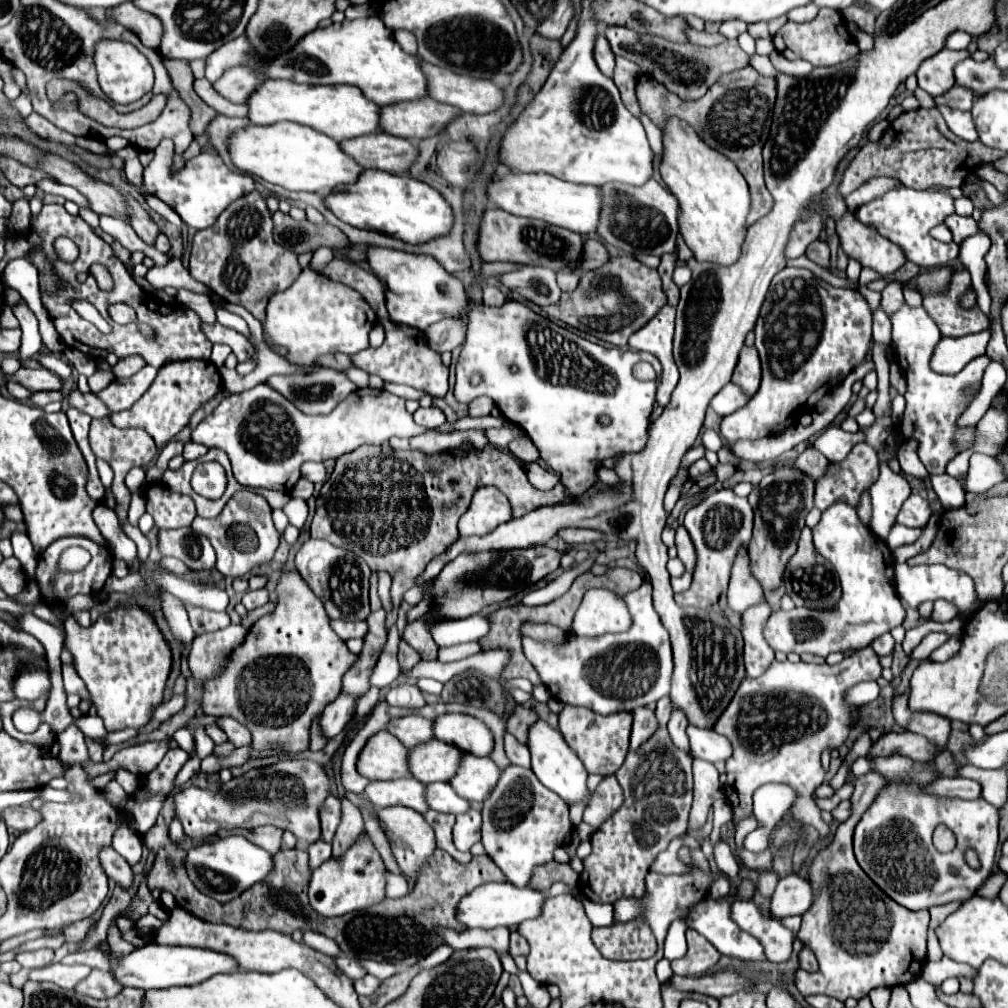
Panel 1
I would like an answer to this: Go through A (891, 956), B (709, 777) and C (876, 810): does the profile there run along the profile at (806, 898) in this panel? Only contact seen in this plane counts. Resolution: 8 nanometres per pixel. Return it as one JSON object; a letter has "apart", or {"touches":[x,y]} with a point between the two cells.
{"A":{"touches":[814,895]},"B":"apart","C":"apart"}

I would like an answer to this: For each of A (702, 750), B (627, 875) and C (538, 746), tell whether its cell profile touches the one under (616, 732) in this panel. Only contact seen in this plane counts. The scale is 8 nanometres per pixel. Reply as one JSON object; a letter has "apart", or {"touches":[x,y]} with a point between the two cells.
{"A":"apart","B":{"touches":[622,762]},"C":{"touches":[574,750]}}

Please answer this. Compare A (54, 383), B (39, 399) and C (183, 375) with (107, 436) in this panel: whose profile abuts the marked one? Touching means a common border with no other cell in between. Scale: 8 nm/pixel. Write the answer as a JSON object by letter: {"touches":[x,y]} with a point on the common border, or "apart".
{"A":"apart","B":"apart","C":{"touches":[135,428]}}

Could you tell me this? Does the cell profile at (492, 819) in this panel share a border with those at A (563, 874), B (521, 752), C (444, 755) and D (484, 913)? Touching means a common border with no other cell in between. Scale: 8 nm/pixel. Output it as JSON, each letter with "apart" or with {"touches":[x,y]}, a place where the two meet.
{"A":{"touches":[544,863]},"B":{"touches":[520,766]},"C":"apart","D":{"touches":[516,885]}}

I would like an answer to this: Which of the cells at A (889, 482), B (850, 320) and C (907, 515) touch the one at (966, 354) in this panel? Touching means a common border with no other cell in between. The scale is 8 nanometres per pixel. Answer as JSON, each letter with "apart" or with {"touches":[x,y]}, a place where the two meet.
{"A":"apart","B":"apart","C":"apart"}

